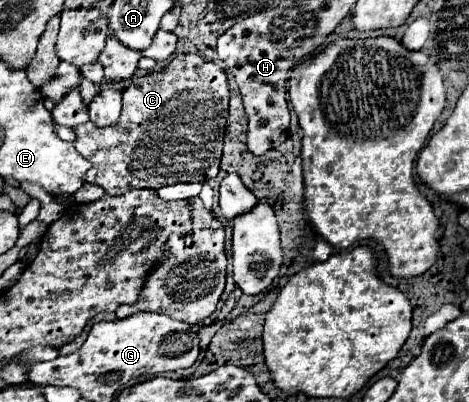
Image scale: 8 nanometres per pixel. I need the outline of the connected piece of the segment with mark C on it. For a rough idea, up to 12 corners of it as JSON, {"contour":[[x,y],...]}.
{"contour":[[199,55],[77,125],[109,195],[219,173],[227,75]]}

